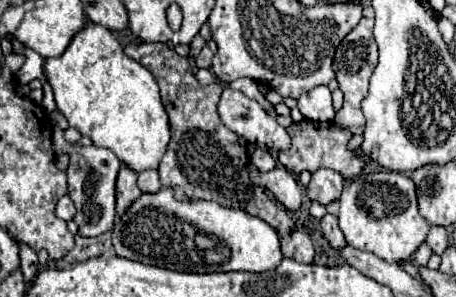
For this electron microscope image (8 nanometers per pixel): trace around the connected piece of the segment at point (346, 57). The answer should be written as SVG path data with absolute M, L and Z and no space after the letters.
M363 18L337 46L333 70L337 74L337 82L341 92L345 94L345 104L335 116L335 124L341 128L349 128L353 134L361 134L365 130L365 116L361 110L361 100L369 94L369 78L373 68L377 66L377 44L373 40L373 20Z

